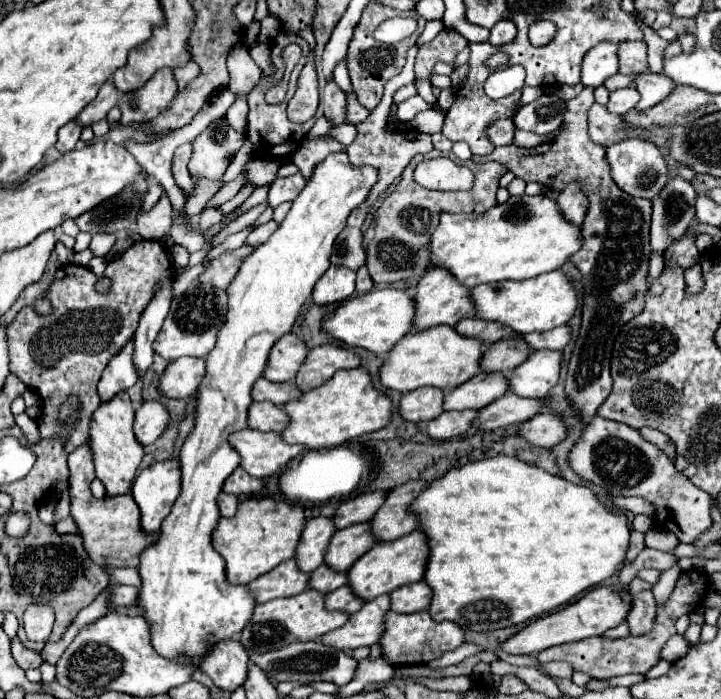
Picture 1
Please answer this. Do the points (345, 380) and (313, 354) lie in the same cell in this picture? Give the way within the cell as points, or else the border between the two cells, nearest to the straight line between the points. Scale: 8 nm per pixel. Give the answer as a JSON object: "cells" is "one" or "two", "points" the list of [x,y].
{"cells":"two","points":[[303,392],[324,385],[336,374],[336,371],[355,369],[360,366]]}

